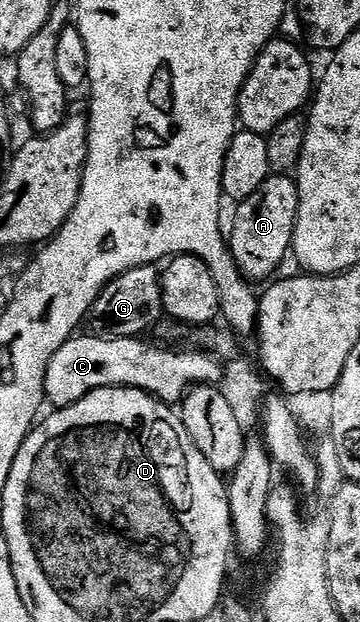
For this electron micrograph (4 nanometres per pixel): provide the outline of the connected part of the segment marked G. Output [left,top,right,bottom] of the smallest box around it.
[87,266,165,339]

